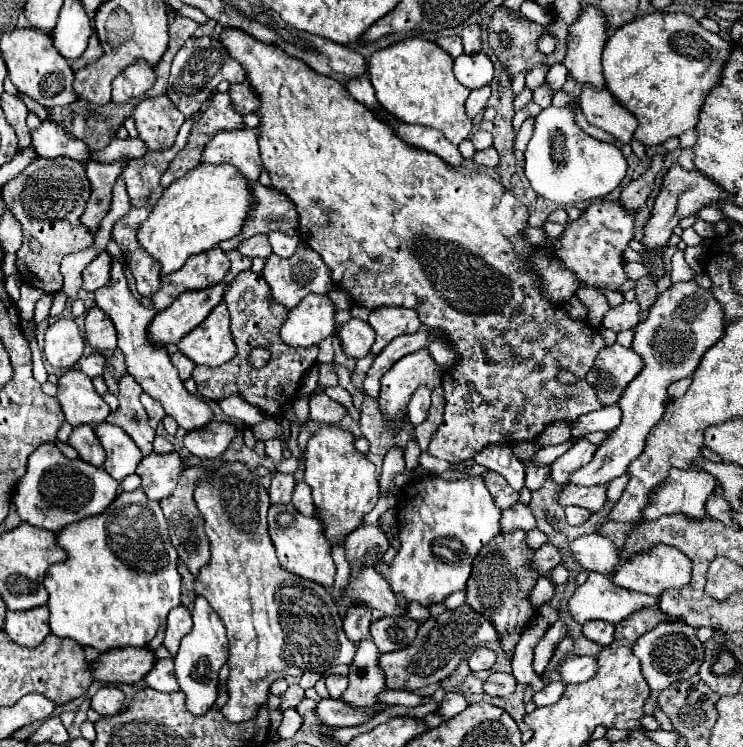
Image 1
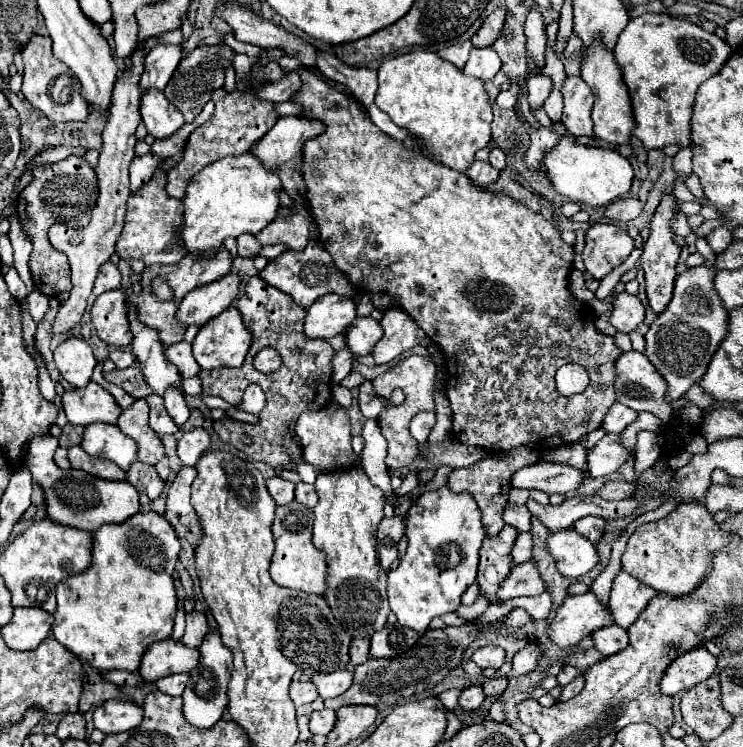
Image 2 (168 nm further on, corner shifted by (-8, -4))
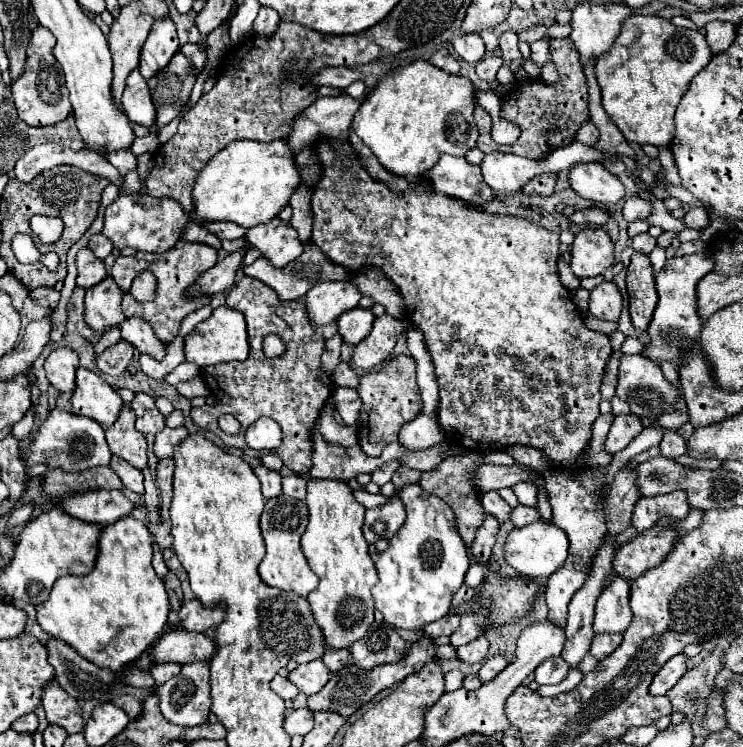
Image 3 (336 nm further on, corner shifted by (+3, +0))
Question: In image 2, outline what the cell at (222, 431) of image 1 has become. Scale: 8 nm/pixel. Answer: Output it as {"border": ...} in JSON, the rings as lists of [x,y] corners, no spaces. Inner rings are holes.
{"border":[[[194,429],[180,435],[176,455],[182,461],[182,465],[196,465],[198,457],[204,451],[208,451],[208,447],[210,447],[210,435],[204,429]]]}

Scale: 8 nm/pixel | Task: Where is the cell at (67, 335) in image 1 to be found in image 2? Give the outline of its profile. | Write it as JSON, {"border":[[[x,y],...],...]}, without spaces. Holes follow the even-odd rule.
{"border":[[[70,337],[68,341],[64,341],[56,347],[54,363],[56,363],[60,375],[72,387],[86,387],[92,377],[92,371],[96,367],[92,347],[84,339],[76,339],[76,337]]]}

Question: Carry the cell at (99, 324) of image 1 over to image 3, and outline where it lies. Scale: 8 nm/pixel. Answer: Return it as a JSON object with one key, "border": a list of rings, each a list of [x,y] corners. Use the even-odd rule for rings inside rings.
{"border":[[[107,277],[93,285],[85,293],[85,323],[95,333],[105,333],[111,327],[119,327],[125,321],[121,311],[121,289]]]}

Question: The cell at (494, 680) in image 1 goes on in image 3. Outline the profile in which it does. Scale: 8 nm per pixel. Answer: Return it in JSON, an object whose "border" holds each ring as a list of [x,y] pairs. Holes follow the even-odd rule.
{"border":[[[503,655],[489,657],[489,659],[483,663],[483,667],[479,669],[479,679],[481,679],[481,683],[487,683],[487,681],[495,679],[505,667],[507,667],[507,661],[505,661]]]}

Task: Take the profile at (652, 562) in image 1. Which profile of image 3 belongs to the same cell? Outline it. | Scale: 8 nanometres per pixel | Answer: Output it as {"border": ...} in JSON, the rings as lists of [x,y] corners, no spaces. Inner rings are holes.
{"border":[[[619,575],[611,579],[611,583],[605,587],[605,591],[597,599],[595,607],[595,621],[593,631],[595,633],[623,633],[631,623],[631,609],[629,609],[629,591],[631,583]]]}

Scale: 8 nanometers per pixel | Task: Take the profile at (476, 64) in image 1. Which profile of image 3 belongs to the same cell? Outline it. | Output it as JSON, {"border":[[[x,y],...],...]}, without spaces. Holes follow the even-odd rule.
{"border":[[[473,33],[473,35],[457,35],[451,43],[453,43],[455,53],[457,53],[463,61],[473,63],[473,65],[479,63],[479,61],[485,57],[485,53],[487,53],[485,43],[481,41],[481,37],[479,37],[477,33]]]}

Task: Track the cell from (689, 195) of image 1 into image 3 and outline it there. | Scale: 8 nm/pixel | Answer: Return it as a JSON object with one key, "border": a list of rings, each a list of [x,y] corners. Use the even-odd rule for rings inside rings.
{"border":[[[643,251],[631,255],[631,265],[627,267],[627,291],[631,321],[637,331],[645,331],[657,305],[657,291],[651,261]]]}

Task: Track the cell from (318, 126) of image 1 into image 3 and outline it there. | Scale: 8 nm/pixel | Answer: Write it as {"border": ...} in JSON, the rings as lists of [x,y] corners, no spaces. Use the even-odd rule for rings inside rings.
{"border":[[[323,137],[313,145],[315,155],[321,163],[321,177],[319,183],[313,189],[311,197],[311,211],[313,211],[313,235],[311,241],[339,267],[345,267],[349,271],[359,271],[365,267],[377,267],[385,271],[385,277],[399,289],[403,301],[405,301],[405,313],[407,319],[419,327],[425,335],[427,349],[431,353],[431,359],[435,363],[435,375],[439,383],[439,411],[437,421],[441,429],[445,431],[445,437],[467,451],[495,451],[509,445],[529,445],[545,451],[549,459],[553,459],[553,469],[557,471],[573,471],[579,469],[577,459],[579,453],[587,447],[591,439],[591,425],[599,417],[599,387],[605,375],[605,365],[613,353],[609,335],[597,333],[585,327],[569,289],[565,289],[557,275],[557,259],[559,259],[559,233],[553,233],[541,225],[535,225],[523,217],[513,215],[495,215],[487,213],[485,209],[473,207],[469,203],[463,203],[461,199],[453,199],[443,193],[435,193],[425,179],[417,179],[407,191],[397,193],[387,187],[387,183],[373,179],[367,169],[359,163],[357,153],[353,151],[349,141],[337,141]]]}

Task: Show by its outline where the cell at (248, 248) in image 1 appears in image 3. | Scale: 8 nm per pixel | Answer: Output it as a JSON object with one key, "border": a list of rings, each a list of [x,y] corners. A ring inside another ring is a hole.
{"border":[[[213,223],[213,227],[207,229],[215,233],[219,239],[239,239],[245,235],[245,229],[237,227],[235,223]]]}

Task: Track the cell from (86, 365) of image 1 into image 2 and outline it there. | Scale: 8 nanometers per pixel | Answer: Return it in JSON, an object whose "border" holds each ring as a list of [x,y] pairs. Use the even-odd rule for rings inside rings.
{"border":[[[120,349],[112,351],[110,353],[110,359],[116,363],[118,369],[126,369],[126,367],[130,367],[136,361],[136,357],[130,351],[120,351]]]}

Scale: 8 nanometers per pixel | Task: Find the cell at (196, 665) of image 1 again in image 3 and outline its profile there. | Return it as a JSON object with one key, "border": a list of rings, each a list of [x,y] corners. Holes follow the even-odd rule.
{"border":[[[197,661],[197,663],[187,663],[181,667],[181,673],[175,675],[169,683],[163,683],[157,687],[159,693],[159,707],[161,713],[171,719],[171,723],[185,725],[185,727],[195,727],[207,721],[211,713],[211,687],[209,687],[209,663],[207,661]]]}

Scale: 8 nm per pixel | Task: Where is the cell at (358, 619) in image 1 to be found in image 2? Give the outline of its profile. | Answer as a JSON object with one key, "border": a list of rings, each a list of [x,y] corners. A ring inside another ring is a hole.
{"border":[[[360,637],[352,639],[350,651],[348,651],[348,655],[350,655],[350,665],[360,665],[360,663],[364,663],[364,661],[368,659],[368,651],[370,651],[368,639],[360,639]]]}

